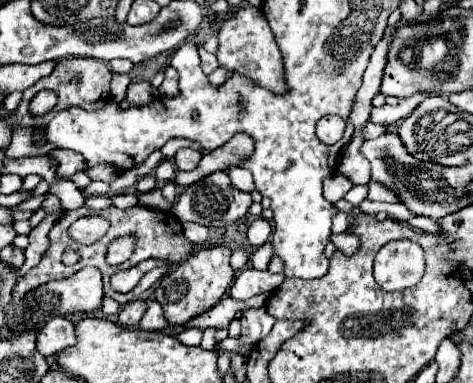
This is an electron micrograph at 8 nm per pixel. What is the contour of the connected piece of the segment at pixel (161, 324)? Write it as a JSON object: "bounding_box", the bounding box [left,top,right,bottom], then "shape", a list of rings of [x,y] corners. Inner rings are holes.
{"bounding_box":[140,299,170,331],"shape":[[[146,299],[146,313],[140,321],[140,329],[146,329],[146,331],[162,331],[166,329],[170,323],[164,319],[164,313],[162,313],[162,305],[158,305],[154,299]]]}

